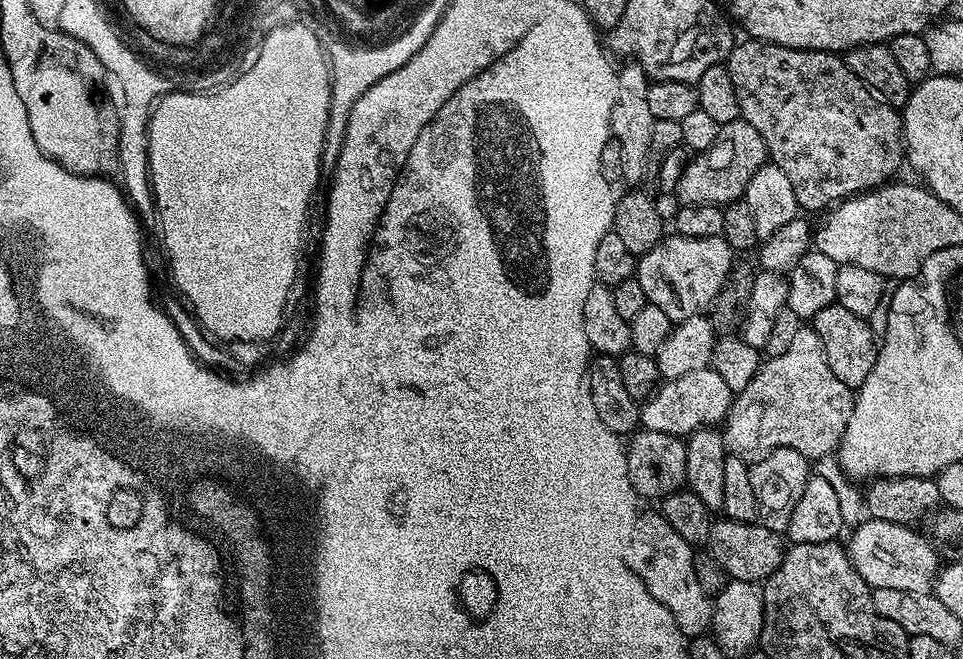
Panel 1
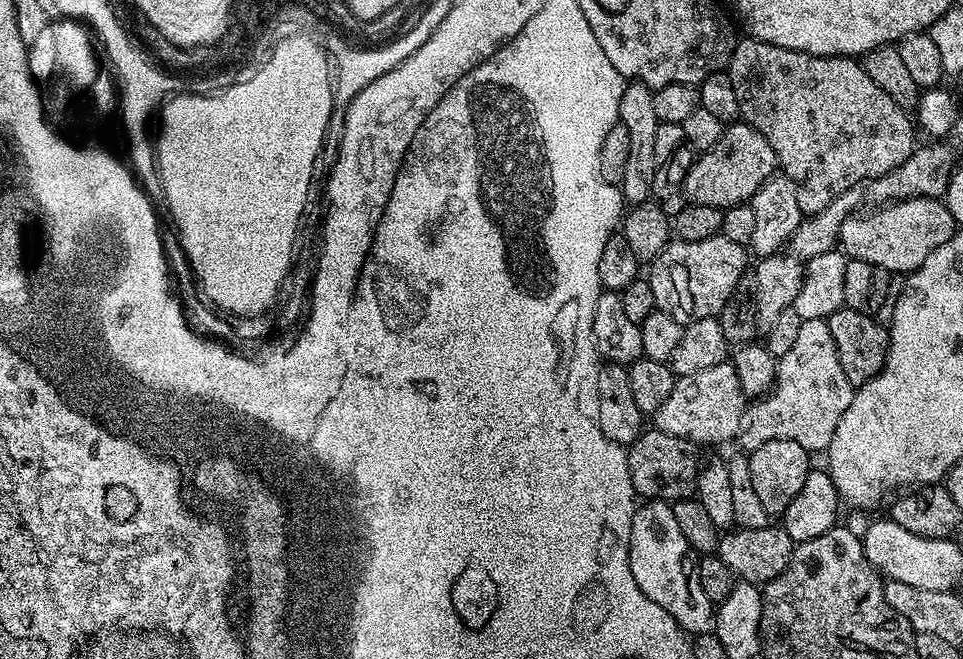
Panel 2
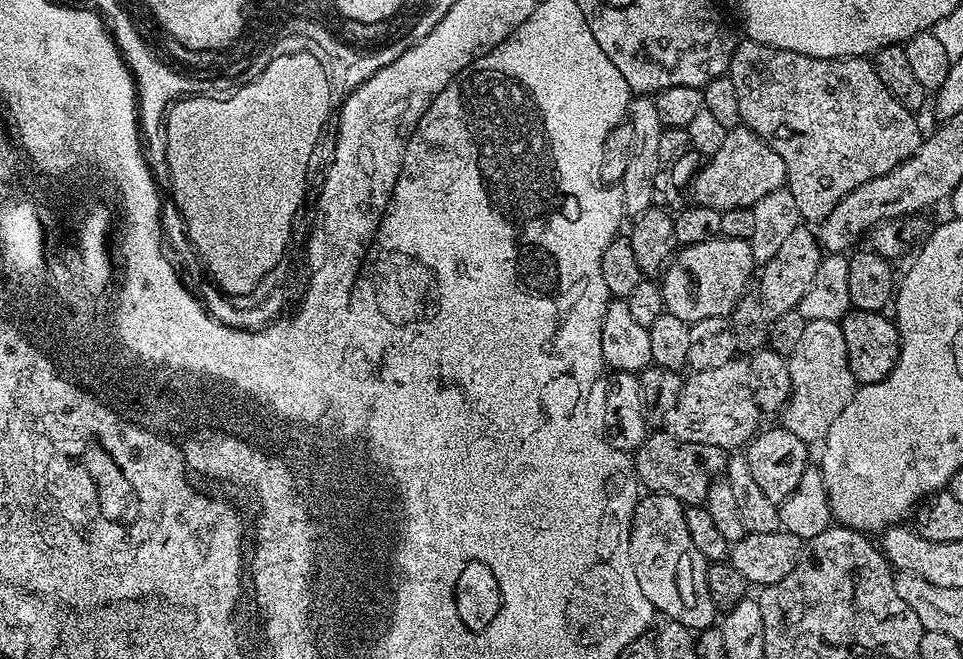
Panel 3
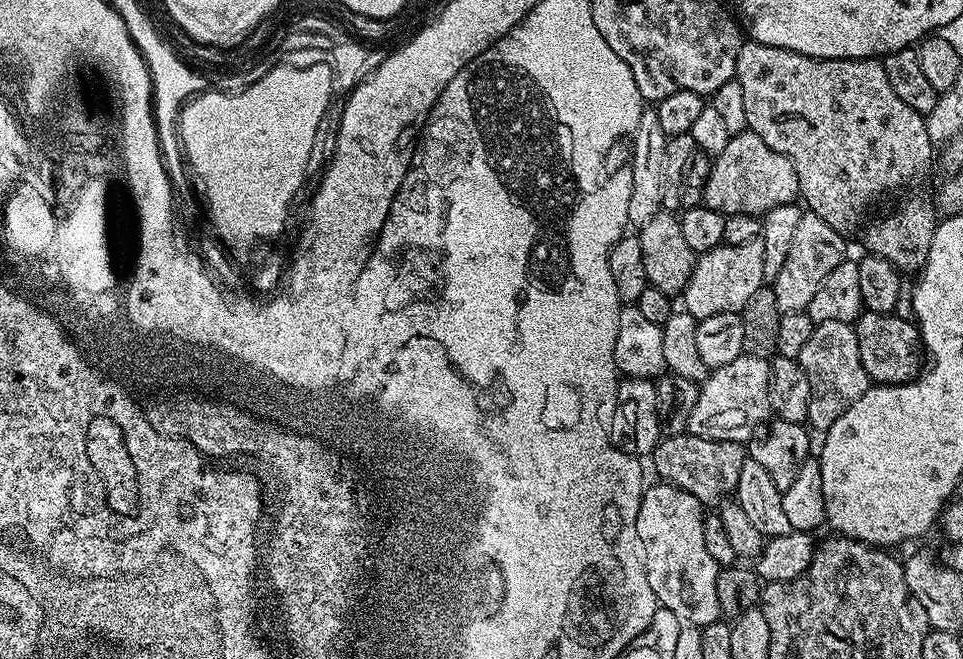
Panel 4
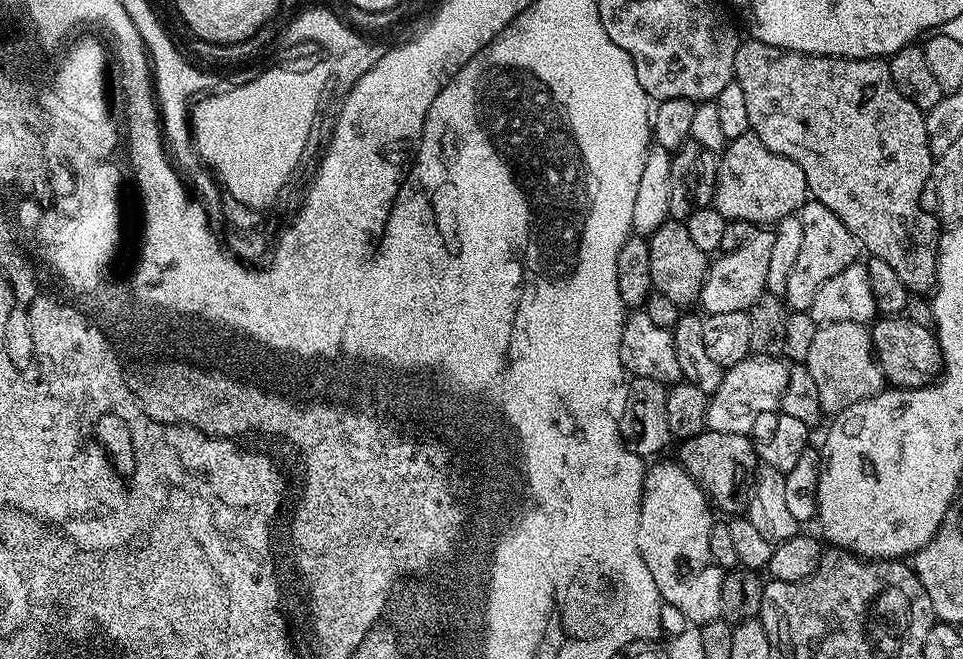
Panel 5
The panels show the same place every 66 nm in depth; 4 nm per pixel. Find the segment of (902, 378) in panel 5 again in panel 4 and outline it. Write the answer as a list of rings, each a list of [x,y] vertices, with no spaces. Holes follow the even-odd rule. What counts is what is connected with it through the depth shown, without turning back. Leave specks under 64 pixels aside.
[[[861,311],[859,318],[854,322],[854,327],[858,338],[858,352],[862,354],[862,366],[866,370],[869,381],[875,382],[877,385],[907,384],[909,380],[914,380],[920,375],[922,371],[920,330],[911,319],[908,320],[903,320],[900,314]]]

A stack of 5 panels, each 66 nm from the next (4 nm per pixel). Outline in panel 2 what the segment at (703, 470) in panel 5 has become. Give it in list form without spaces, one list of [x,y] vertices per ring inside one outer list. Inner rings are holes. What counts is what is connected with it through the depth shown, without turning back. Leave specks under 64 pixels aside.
[[[655,426],[640,433],[627,449],[630,478],[637,493],[648,500],[677,500],[689,499],[697,491],[696,481],[702,467],[697,445],[686,438],[678,438],[674,434],[666,434]]]

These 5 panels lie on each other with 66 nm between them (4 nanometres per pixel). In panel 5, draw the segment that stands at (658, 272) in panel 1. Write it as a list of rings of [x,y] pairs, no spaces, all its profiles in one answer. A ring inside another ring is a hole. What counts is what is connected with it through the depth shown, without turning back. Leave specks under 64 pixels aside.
[[[758,230],[754,238],[750,238],[750,242],[745,242],[743,246],[738,246],[738,250],[717,255],[709,263],[708,273],[700,291],[699,307],[704,307],[703,311],[710,316],[747,312],[768,287],[770,250],[774,250],[773,233]]]

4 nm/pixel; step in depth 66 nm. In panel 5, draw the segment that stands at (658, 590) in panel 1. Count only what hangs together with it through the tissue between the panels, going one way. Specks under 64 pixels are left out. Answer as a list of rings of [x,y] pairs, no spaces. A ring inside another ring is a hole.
[[[679,463],[656,464],[645,474],[636,545],[650,574],[654,574],[661,601],[681,612],[692,626],[704,625],[720,616],[722,569],[710,554],[710,530],[714,523],[711,511],[700,485]]]

